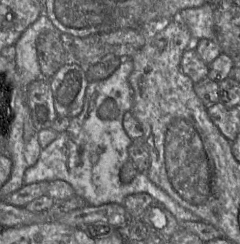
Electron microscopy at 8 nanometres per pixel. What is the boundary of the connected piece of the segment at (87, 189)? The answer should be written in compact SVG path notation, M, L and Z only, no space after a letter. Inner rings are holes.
M132 58L123 60L119 67L106 79L89 81L84 97L81 113L71 118L67 130L40 152L35 165L29 167L24 174L24 184L53 180L68 182L75 194L82 197L88 206L99 206L107 203L123 204L125 198L132 194L147 193L154 201L163 204L180 224L188 221L200 221L199 217L174 201L165 191L155 185L147 172L138 172L129 183L120 179L123 165L130 159L128 148L132 139L123 127L123 116L133 107L133 91L129 76L133 71ZM105 100L114 100L118 108L118 116L114 119L103 119L98 110Z

